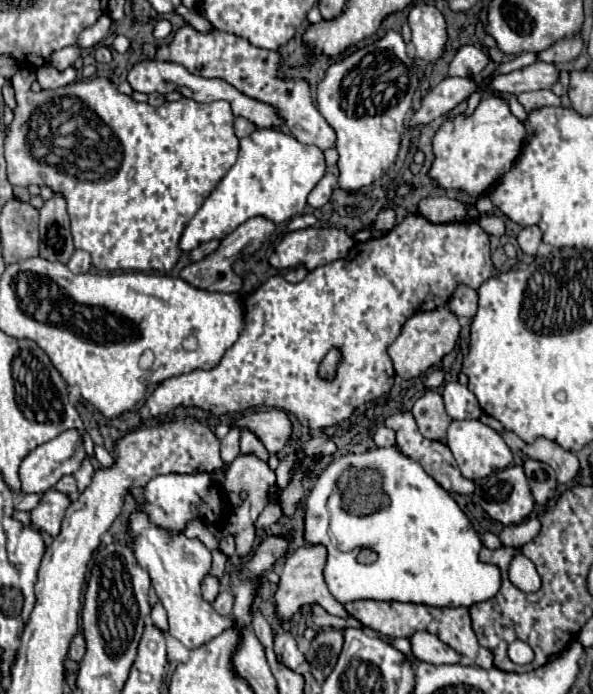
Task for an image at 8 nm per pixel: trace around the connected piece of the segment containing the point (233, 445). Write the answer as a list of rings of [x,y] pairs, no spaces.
[[[231,427],[231,431],[223,437],[221,457],[225,463],[233,463],[233,459],[239,455],[239,439],[241,439],[241,429],[237,427]]]

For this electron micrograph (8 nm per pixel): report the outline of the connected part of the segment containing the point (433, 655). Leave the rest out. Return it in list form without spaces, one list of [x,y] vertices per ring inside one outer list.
[[[417,631],[409,637],[409,641],[411,641],[411,653],[419,661],[433,663],[433,665],[459,663],[459,655],[433,633]]]

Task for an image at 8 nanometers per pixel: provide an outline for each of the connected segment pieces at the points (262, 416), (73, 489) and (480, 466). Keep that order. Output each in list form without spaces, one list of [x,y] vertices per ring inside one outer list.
[[[281,409],[247,413],[243,419],[237,421],[237,425],[243,429],[251,429],[263,441],[269,453],[279,453],[289,441],[293,431],[289,415]]]
[[[71,475],[61,477],[61,479],[57,481],[55,489],[61,491],[61,493],[65,493],[65,495],[69,495],[69,497],[75,497],[75,495],[77,495],[77,483],[75,483],[75,479],[73,479]]]
[[[465,419],[465,421],[451,421],[449,425],[449,435],[447,435],[447,445],[457,461],[457,467],[461,471],[461,475],[465,479],[483,479],[491,473],[495,473],[497,469],[505,469],[507,465],[511,465],[513,455],[509,451],[509,447],[505,445],[503,437],[493,431],[491,427],[487,427],[485,423],[481,423],[479,419]]]

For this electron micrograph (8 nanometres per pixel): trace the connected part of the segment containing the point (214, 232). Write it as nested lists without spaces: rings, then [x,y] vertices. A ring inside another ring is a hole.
[[[255,129],[249,137],[241,139],[237,163],[219,181],[213,193],[205,199],[203,207],[189,221],[181,237],[181,249],[191,251],[211,239],[223,239],[241,223],[257,215],[263,215],[275,223],[283,223],[295,215],[301,215],[307,207],[309,193],[323,175],[325,157],[321,149],[303,145],[279,129]]]

